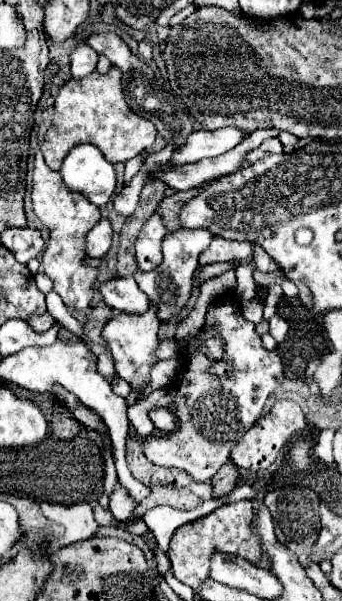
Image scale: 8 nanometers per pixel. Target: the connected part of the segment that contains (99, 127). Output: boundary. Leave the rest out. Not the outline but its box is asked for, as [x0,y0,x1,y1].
[41,65,157,171]

